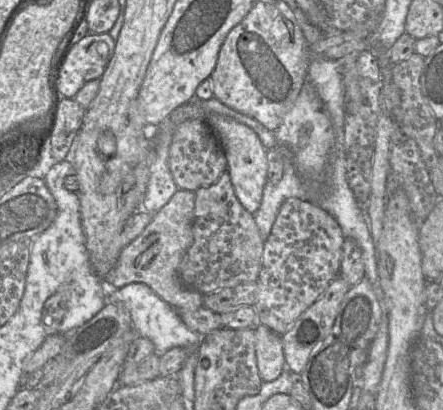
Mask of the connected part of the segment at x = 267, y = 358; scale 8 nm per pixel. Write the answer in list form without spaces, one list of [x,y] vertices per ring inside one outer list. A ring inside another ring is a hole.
[[[262,324],[255,325],[254,331],[259,375],[264,382],[274,381],[286,369],[282,338]]]

